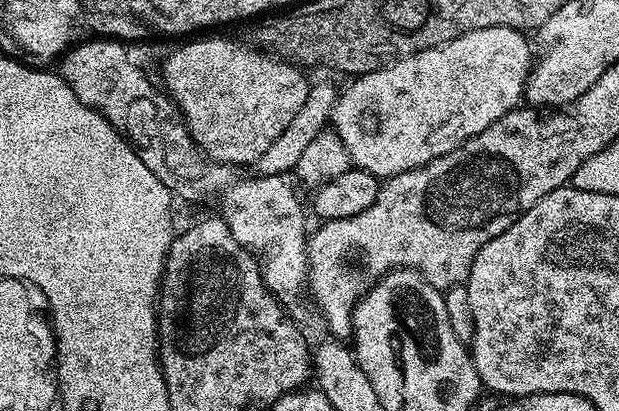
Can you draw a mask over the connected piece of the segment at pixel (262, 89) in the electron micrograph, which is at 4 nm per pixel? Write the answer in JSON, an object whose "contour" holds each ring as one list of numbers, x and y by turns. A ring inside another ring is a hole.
{"contour":[[210,34,207,40,182,42,178,49,162,64,162,78,166,82,165,91,182,111,186,129,199,149,213,163,239,166,253,166,256,158,288,130,288,122,296,118,304,98,308,98,311,81,299,65,281,59,271,53,259,50,249,43,241,44,238,40,225,40,222,36]]}

